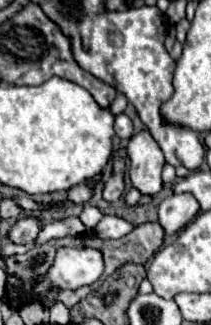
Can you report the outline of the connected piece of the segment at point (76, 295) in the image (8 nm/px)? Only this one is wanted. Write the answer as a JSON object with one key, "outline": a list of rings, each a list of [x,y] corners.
{"outline":[[[89,285],[87,287],[79,287],[79,289],[73,289],[73,291],[63,291],[63,293],[59,293],[59,301],[63,301],[69,309],[73,307],[73,305],[77,305],[83,297],[87,297],[89,295]]]}

